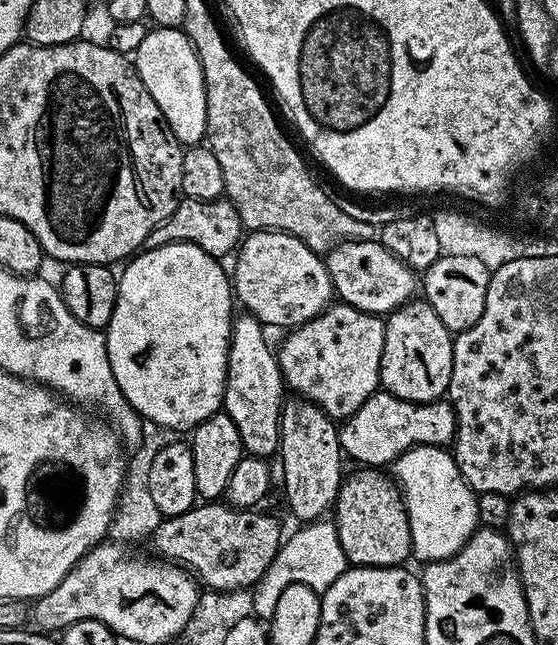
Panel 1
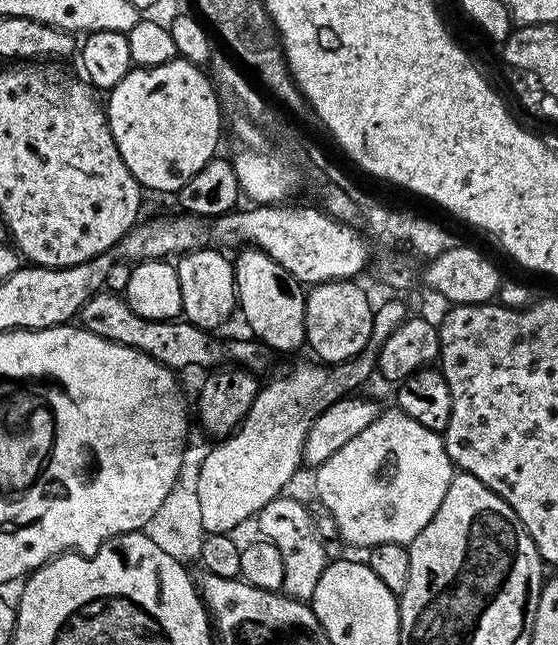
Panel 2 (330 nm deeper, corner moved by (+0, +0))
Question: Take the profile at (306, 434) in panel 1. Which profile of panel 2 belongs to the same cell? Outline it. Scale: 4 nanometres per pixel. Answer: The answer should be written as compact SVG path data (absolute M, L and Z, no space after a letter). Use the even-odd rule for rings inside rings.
M248 246L239 253L240 257L235 257L234 267L236 269L236 303L239 315L244 315L244 320L248 323L248 328L253 337L265 349L273 348L276 352L296 352L301 347L305 347L304 339L304 297L306 295L305 285L299 280L295 280L274 258L270 258L266 253L255 246Z

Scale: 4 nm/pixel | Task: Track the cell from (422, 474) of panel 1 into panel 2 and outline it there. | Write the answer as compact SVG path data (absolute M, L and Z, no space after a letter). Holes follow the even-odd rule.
M381 411L380 417L370 422L358 438L350 438L338 454L333 454L314 472L319 503L330 510L340 537L348 546L369 549L373 544L411 544L422 526L438 514L438 506L442 506L442 498L446 498L446 490L450 490L454 465L446 454L443 435L426 430L426 426L414 422L414 418L404 412L391 411Z

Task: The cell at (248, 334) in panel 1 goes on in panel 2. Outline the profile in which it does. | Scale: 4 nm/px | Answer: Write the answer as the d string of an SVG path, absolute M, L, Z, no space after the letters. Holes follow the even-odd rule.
M215 247L195 248L193 252L183 253L175 261L176 273L178 274L178 286L182 290L182 316L190 324L197 324L205 330L216 330L219 324L228 320L231 312L237 311L236 303L236 269L231 259L227 260L223 251Z

